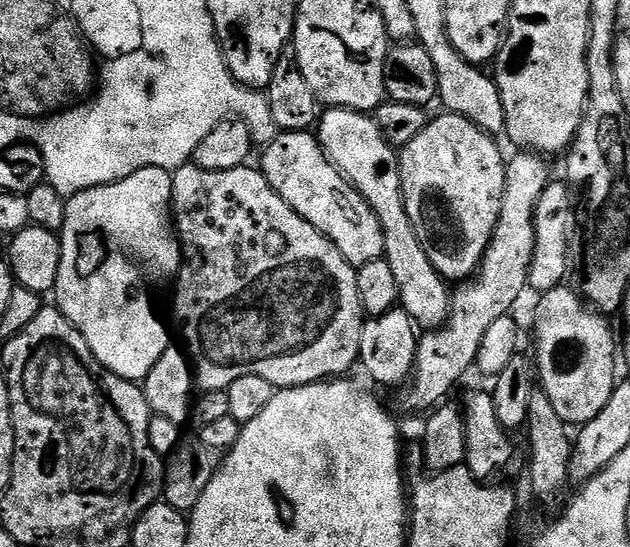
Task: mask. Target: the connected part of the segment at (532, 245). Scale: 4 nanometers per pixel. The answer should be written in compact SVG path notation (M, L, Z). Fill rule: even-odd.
M532 151L517 152L517 157L507 162L504 171L504 194L500 203L500 213L497 215L496 225L493 227L492 237L486 242L483 250L484 258L478 261L478 272L469 276L463 283L455 286L447 306L447 317L439 327L432 327L428 333L419 338L416 347L416 364L412 370L408 401L412 405L428 405L432 407L441 400L443 393L448 393L456 385L456 380L469 368L475 366L478 347L486 327L494 319L505 316L508 304L520 293L520 288L525 288L528 280L528 269L532 266L532 252L536 249L536 204L544 188L550 183L548 169L544 166L545 158Z

